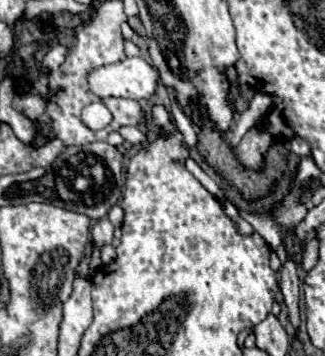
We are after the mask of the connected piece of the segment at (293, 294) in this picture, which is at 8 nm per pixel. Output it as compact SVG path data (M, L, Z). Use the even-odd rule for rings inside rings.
M289 259L279 271L279 289L285 297L289 321L295 327L295 331L299 331L299 325L301 325L301 317L299 317L299 275L297 275L297 267L295 267L293 259Z

